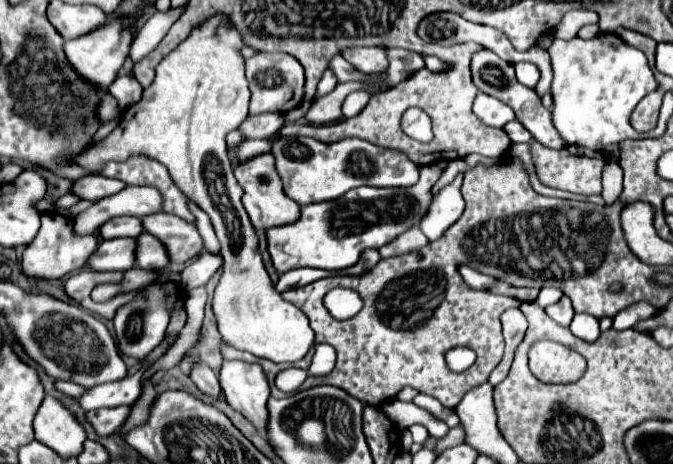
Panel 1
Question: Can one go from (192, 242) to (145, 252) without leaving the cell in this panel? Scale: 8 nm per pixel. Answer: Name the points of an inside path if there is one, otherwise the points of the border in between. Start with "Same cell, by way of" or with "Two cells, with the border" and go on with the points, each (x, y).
Two cells, with the border (144, 232), (153, 235), (153, 238), (156, 238), (158, 241), (160, 241), (161, 246), (165, 247), (165, 252), (168, 254), (169, 257), (170, 266)

